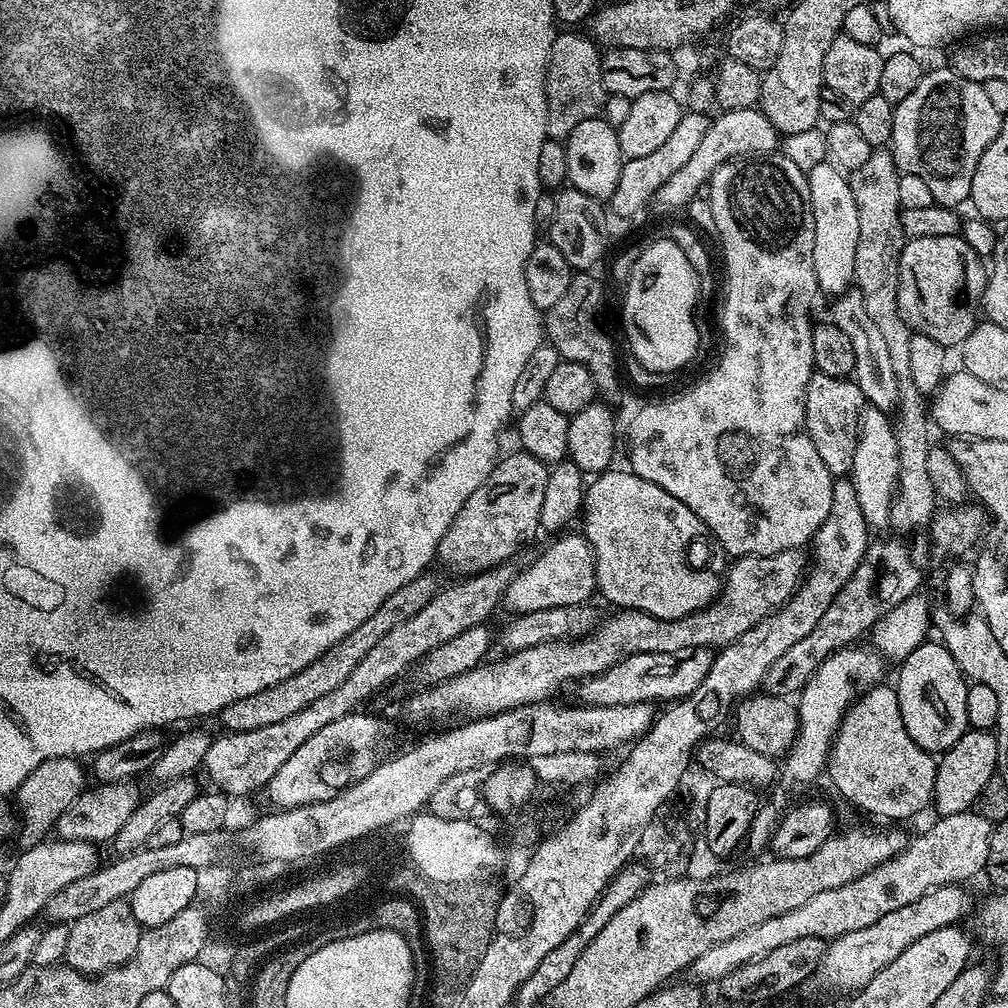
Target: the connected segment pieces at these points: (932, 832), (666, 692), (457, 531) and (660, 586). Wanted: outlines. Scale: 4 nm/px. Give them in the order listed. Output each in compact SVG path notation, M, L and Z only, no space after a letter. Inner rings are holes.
M974 810L940 816L921 836L913 835L897 856L882 862L880 866L874 866L872 870L862 874L862 878L854 878L852 882L846 882L846 886L837 886L834 890L822 890L822 894L810 898L803 906L786 910L786 914L778 914L778 918L766 918L766 922L758 922L758 926L750 926L750 930L742 930L742 934L737 934L735 938L726 938L726 942L710 946L710 950L705 950L698 958L694 958L690 972L700 980L719 982L726 974L730 974L730 970L738 970L738 966L760 960L786 942L809 936L831 942L842 934L850 934L850 930L862 930L862 926L871 926L873 922L878 922L878 918L890 914L890 910L898 910L909 902L915 902L917 898L922 898L922 894L938 886L964 884L971 876L976 876L979 872L981 875L987 869L993 827L992 822L980 817Z
M694 648L685 652L675 662L662 662L658 654L634 654L619 660L605 672L596 676L587 676L575 685L576 696L581 705L622 706L623 704L652 704L656 700L675 702L694 694L698 686L702 686L702 678L712 665L714 655L711 648ZM680 660L680 661L679 661ZM676 663L677 664L672 664Z
M523 450L510 453L505 460L504 457L497 459L491 474L486 478L486 482L482 482L482 486L478 486L478 490L474 490L474 494L470 494L470 498L466 498L462 510L458 510L454 522L446 530L446 534L436 551L438 564L444 568L449 568L454 574L453 577L463 578L477 576L478 573L490 570L494 566L509 563L513 559L511 556L527 540L534 539L536 532L541 531L542 497L546 490L548 469L547 463Z
M609 470L601 472L595 477L596 480L587 485L584 494L584 507L582 509L582 521L584 520L584 528L582 535L588 540L593 550L593 558L596 560L596 587L599 595L602 594L610 603L616 604L617 609L623 610L633 608L639 612L645 612L656 618L666 618L673 620L674 618L686 618L690 614L694 614L698 610L708 607L717 596L720 595L722 587L722 577L726 572L725 561L720 561L722 552L714 543L711 532L698 518L698 514L694 514L694 510L690 510L690 506L686 506L682 502L678 502L678 498L674 498L674 494L666 494L666 490L662 490L662 486L654 486L654 482L646 482L641 476L637 476L631 470L625 472L616 472L617 470Z

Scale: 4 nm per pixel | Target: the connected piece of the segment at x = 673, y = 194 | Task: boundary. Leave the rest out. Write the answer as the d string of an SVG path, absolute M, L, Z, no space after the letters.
M759 107L746 110L721 111L716 120L709 123L706 135L702 138L701 145L689 159L673 175L672 178L660 188L660 200L674 208L687 207L701 190L712 179L713 172L718 166L730 160L743 158L756 158L761 154L772 154L778 148L778 133L775 126L766 118L766 114L760 112Z

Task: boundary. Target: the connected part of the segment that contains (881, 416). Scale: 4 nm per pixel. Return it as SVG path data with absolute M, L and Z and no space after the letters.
M866 406L860 412L860 422L856 429L856 449L852 459L850 479L858 498L858 506L862 506L862 514L869 529L889 527L897 478L898 444L893 421L882 410Z

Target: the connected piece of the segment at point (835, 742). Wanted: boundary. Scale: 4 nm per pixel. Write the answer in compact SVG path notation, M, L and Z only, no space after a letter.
M881 682L875 688L871 688L869 692L865 692L847 712L844 713L840 720L840 725L836 731L835 738L832 739L832 749L828 752L828 762L826 765L826 776L832 779L832 784L856 807L861 808L864 812L869 812L872 816L881 816L884 822L904 822L900 820L908 820L911 816L916 816L925 807L926 809L932 803L932 795L934 794L934 778L936 777L937 757L931 752L922 750L922 746L918 746L918 742L914 742L910 738L910 734L906 734L906 726L902 722L902 710L898 706L898 694L895 687L889 686L887 683Z

